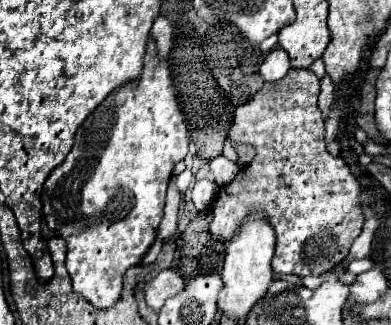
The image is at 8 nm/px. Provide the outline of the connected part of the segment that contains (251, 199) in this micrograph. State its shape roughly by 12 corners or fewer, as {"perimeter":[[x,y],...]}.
{"perimeter":[[290,68],[234,112],[252,144],[210,234],[262,214],[276,274],[320,276],[362,232],[324,146],[320,80]]}

